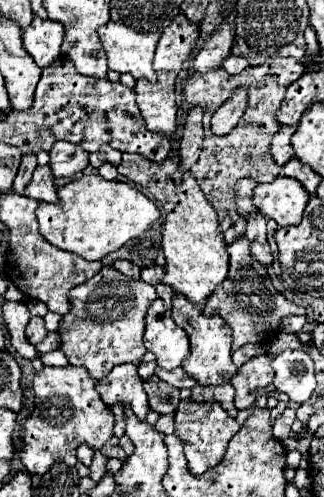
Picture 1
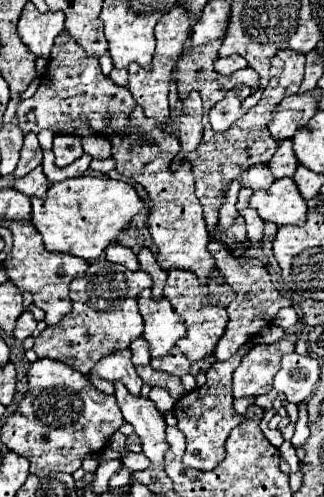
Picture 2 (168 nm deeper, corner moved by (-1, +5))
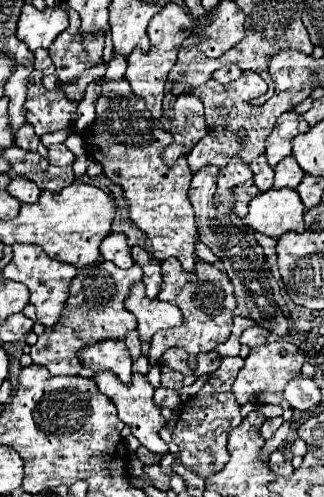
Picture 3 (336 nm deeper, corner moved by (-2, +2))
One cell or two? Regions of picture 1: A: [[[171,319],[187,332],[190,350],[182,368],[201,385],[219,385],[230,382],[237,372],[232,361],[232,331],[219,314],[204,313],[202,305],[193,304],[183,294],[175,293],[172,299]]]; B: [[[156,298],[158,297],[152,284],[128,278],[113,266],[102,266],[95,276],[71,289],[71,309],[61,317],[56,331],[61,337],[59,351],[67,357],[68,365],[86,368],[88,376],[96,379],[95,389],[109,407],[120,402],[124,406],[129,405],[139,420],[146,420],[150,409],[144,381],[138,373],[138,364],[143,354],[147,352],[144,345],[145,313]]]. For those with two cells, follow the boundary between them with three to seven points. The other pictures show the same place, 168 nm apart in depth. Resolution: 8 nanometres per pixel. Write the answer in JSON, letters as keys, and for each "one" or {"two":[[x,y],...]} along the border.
{"A":"one","B":{"two":[[137,366],[129,362],[118,363],[96,379]]}}

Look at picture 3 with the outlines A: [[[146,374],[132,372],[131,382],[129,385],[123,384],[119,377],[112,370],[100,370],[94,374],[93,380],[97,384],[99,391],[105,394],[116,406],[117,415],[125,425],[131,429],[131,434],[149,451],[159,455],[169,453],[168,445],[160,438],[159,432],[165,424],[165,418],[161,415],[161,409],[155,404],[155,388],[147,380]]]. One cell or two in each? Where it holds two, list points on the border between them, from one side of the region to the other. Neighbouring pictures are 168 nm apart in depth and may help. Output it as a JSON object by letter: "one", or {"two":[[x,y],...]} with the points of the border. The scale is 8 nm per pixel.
{"A":"one"}

